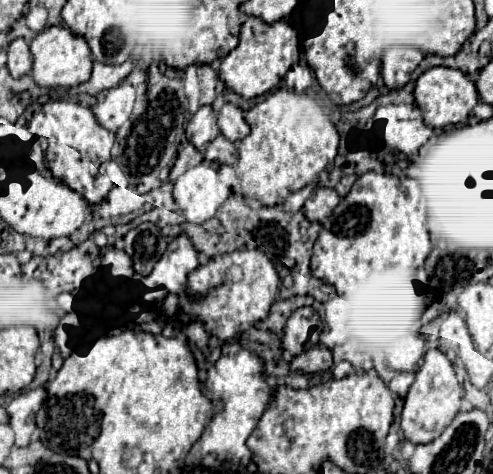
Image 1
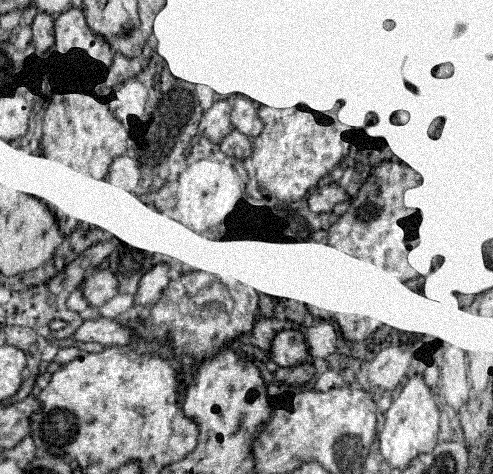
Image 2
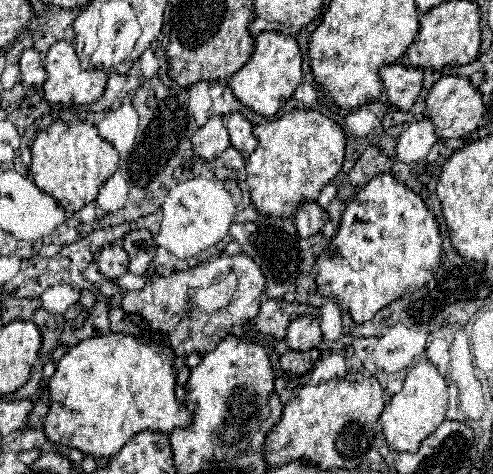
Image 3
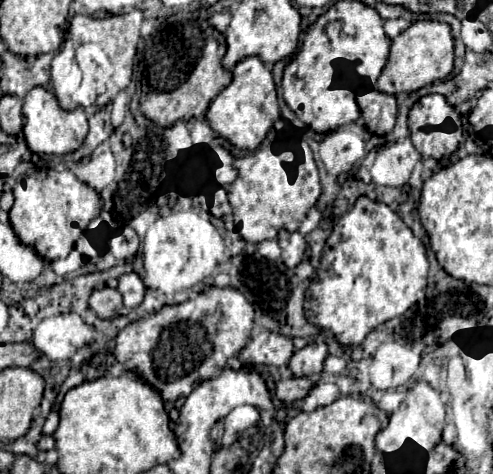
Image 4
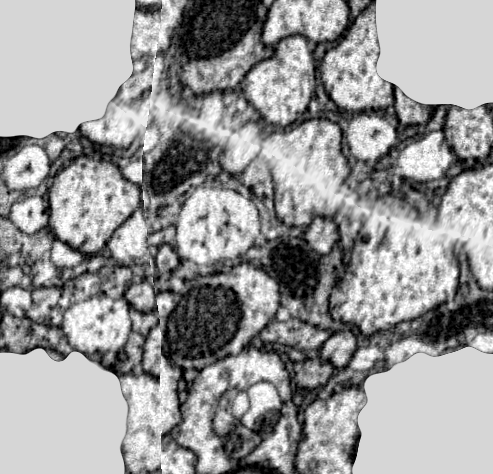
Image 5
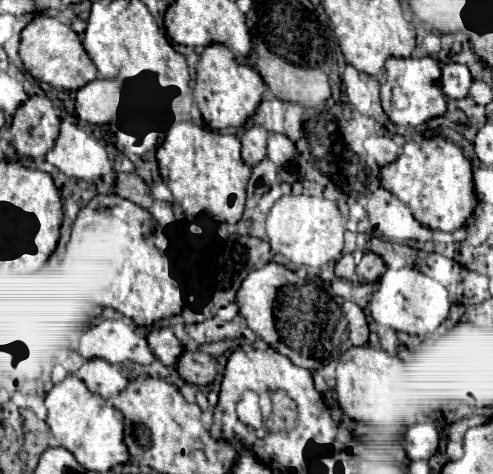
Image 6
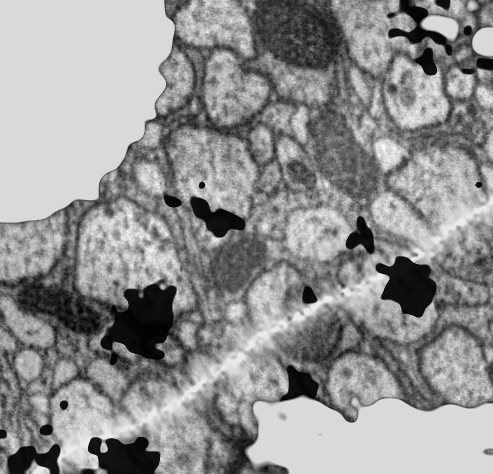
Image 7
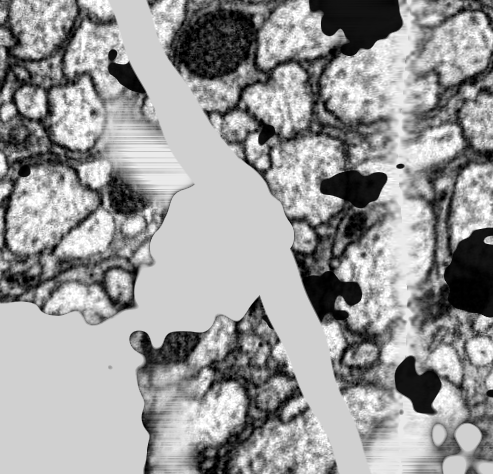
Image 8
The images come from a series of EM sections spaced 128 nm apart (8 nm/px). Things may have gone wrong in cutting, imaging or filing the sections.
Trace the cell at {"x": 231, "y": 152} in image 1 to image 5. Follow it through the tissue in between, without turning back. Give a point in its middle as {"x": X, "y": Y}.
{"x": 257, "y": 177}

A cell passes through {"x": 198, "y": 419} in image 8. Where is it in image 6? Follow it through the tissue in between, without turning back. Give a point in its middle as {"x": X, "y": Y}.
{"x": 289, "y": 452}

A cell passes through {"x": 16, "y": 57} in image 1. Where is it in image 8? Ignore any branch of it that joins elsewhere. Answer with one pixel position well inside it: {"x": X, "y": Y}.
{"x": 31, "y": 101}

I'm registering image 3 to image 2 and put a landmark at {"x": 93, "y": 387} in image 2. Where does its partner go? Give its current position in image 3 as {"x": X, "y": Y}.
{"x": 99, "y": 372}

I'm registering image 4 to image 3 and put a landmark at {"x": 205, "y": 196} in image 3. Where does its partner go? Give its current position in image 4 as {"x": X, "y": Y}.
{"x": 191, "y": 228}

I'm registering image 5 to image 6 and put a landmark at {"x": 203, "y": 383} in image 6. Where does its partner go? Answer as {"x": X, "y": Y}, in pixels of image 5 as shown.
{"x": 305, "y": 391}

